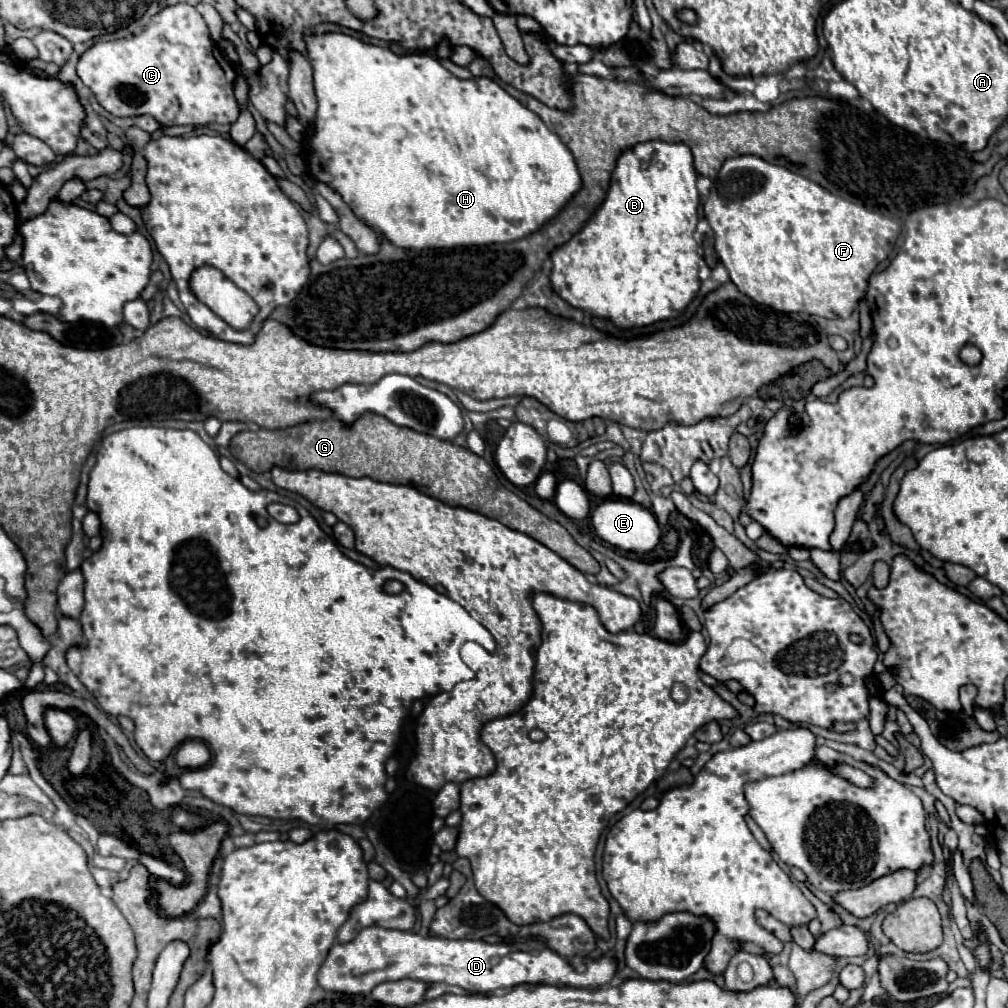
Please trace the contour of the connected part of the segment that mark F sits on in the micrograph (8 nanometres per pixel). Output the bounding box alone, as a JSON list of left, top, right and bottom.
[703,155,899,319]

